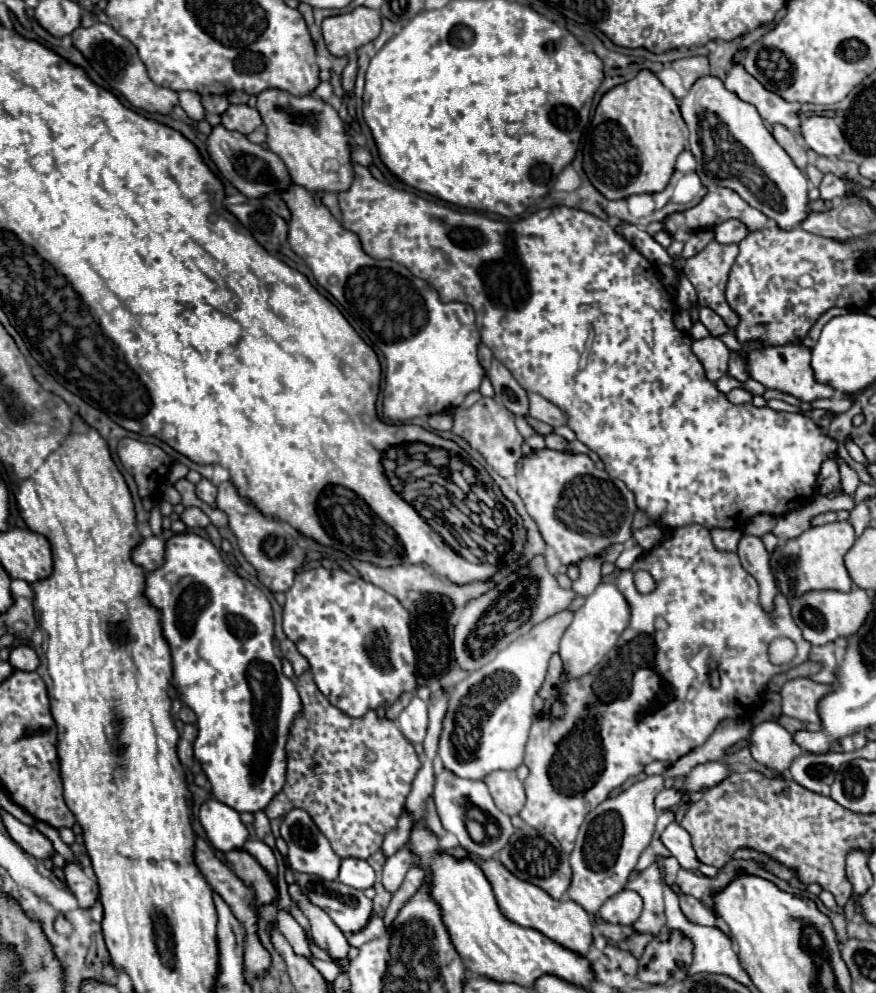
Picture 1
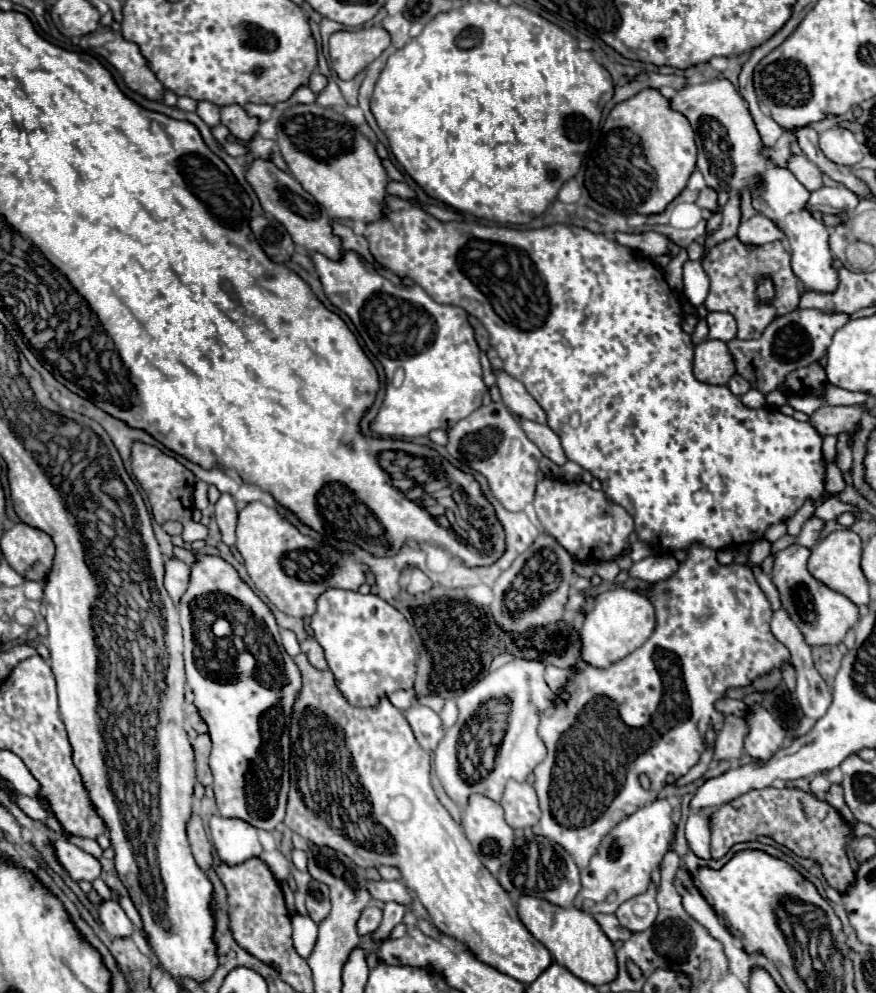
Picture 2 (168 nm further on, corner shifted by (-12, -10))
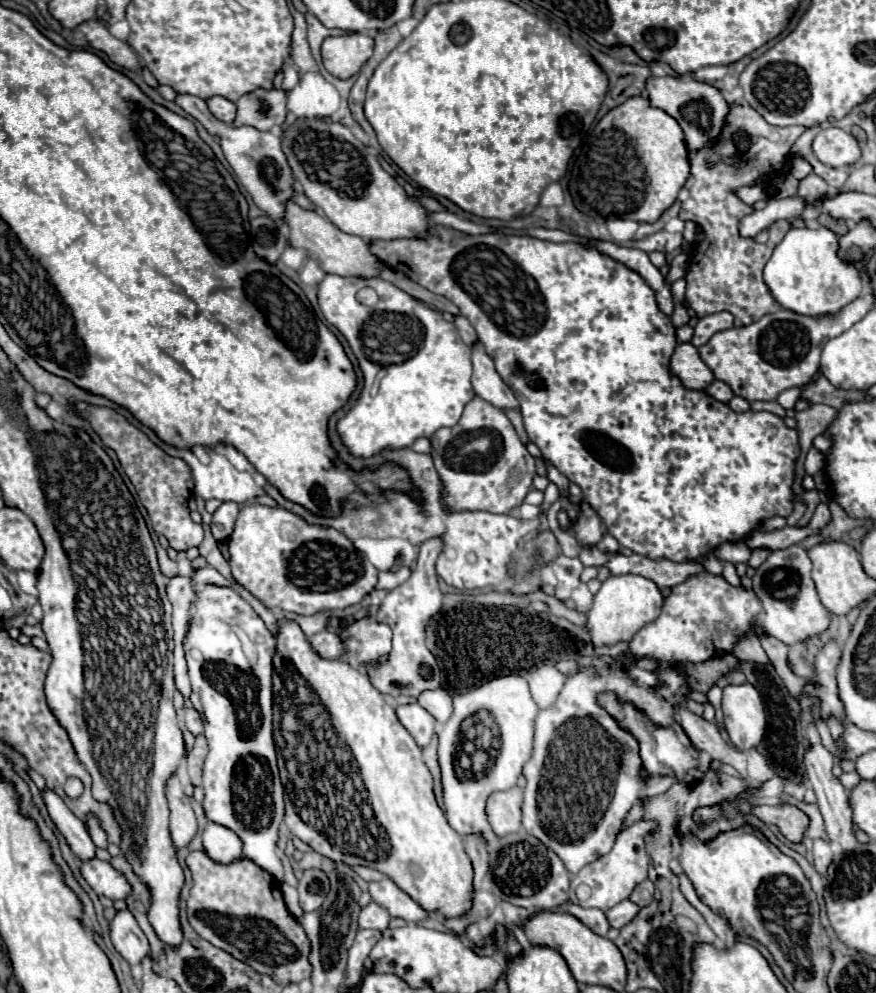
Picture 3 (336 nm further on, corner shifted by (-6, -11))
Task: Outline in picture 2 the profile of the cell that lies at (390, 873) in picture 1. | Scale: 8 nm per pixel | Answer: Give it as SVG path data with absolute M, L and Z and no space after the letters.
M388 902L388 904L384 906L384 920L382 920L380 928L372 934L374 942L378 942L380 938L386 938L386 936L390 934L390 930L392 930L396 924L402 922L404 912L406 912L406 906L400 906L398 902Z

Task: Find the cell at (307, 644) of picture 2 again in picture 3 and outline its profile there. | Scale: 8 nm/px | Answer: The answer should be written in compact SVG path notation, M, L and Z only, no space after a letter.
M320 631L320 633L310 637L310 643L312 643L314 651L318 655L322 655L324 659L340 659L346 653L346 647L344 647L344 643L342 643L338 633Z

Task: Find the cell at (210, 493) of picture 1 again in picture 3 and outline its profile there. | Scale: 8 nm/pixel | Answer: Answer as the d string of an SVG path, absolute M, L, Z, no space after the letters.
M222 503L218 507L218 511L212 517L212 535L218 537L218 541L226 541L226 537L230 537L230 533L234 531L238 511L238 503Z

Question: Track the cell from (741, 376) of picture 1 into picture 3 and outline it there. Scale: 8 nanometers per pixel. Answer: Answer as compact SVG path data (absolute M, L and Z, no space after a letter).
M714 381L708 389L706 389L706 393L710 395L710 397L714 397L716 401L720 401L720 403L728 403L730 399L732 399L732 389L726 385L726 383L722 383L722 381Z

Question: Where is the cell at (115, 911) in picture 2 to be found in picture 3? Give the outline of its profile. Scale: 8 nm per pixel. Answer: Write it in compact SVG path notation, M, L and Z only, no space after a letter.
M118 911L110 923L110 937L116 951L130 963L140 965L150 955L150 943L130 911Z

